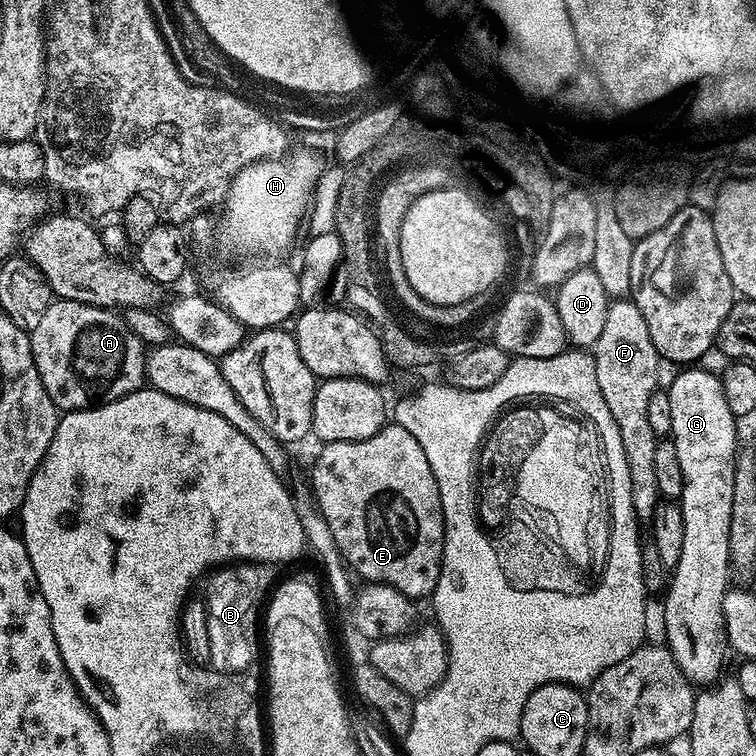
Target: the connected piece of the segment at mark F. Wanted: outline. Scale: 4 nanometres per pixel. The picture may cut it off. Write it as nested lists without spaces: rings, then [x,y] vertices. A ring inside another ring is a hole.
[[[617,299],[609,305],[606,326],[602,326],[602,334],[598,334],[594,355],[598,387],[602,389],[602,398],[606,398],[606,406],[610,406],[614,422],[618,422],[618,434],[622,436],[622,447],[626,450],[635,513],[641,525],[648,526],[651,525],[654,510],[661,503],[662,497],[654,471],[654,450],[658,437],[654,430],[650,430],[646,406],[658,391],[659,384],[656,383],[660,380],[662,358],[656,353],[654,342],[650,342],[650,330],[646,330],[646,320],[642,318],[642,312],[631,299]]]

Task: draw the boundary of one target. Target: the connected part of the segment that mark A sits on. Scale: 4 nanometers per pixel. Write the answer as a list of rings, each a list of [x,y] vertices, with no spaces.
[[[53,299],[49,308],[46,310],[42,319],[39,320],[38,326],[30,331],[32,338],[32,353],[34,354],[34,362],[38,366],[38,374],[42,374],[42,386],[46,386],[46,394],[50,394],[50,398],[54,402],[54,406],[61,413],[80,412],[83,408],[97,408],[99,404],[109,404],[118,398],[128,396],[131,392],[137,392],[146,384],[146,345],[136,337],[134,330],[130,330],[130,326],[124,321],[123,315],[119,311],[111,308],[99,308],[98,306],[90,306],[82,302],[74,302],[73,300]]]

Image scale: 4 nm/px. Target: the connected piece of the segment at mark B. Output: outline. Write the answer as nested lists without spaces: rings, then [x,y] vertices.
[[[236,562],[223,565],[211,573],[212,578],[206,586],[204,601],[206,606],[207,630],[210,643],[209,667],[225,674],[240,674],[247,671],[258,654],[258,602],[273,582],[276,572],[275,565]]]

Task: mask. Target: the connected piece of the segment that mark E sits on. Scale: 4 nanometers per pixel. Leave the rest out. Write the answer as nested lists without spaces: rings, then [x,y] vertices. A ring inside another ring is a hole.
[[[388,422],[370,438],[324,444],[321,449],[312,468],[315,507],[330,526],[344,563],[368,584],[394,586],[394,590],[413,598],[431,597],[444,557],[444,511],[434,470],[430,470],[418,438],[400,424]]]

